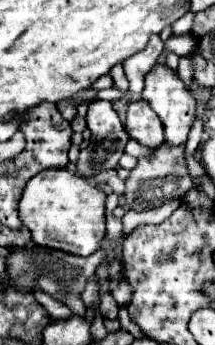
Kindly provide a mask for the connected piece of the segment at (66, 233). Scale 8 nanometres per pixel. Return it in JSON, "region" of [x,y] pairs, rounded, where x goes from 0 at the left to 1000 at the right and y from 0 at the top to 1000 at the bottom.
{"region":[[[200,493],[116,539],[88,632],[144,672],[153,707],[349,742],[414,742],[488,690],[488,562],[330,493]]]}

